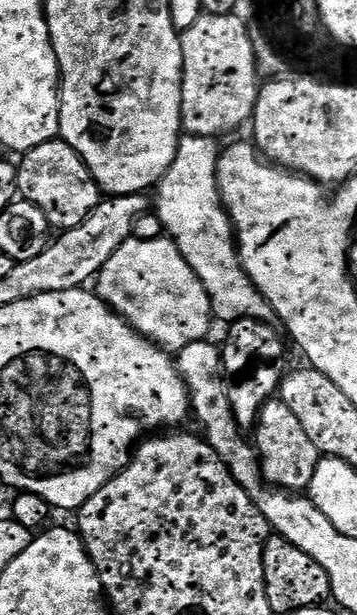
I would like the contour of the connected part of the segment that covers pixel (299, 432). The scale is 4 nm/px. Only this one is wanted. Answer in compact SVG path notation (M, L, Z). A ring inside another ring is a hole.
M280 397L271 398L263 405L257 418L256 435L255 446L261 460L261 476L265 482L290 493L304 492L323 456L307 438L307 432L295 418L295 413L287 409Z

